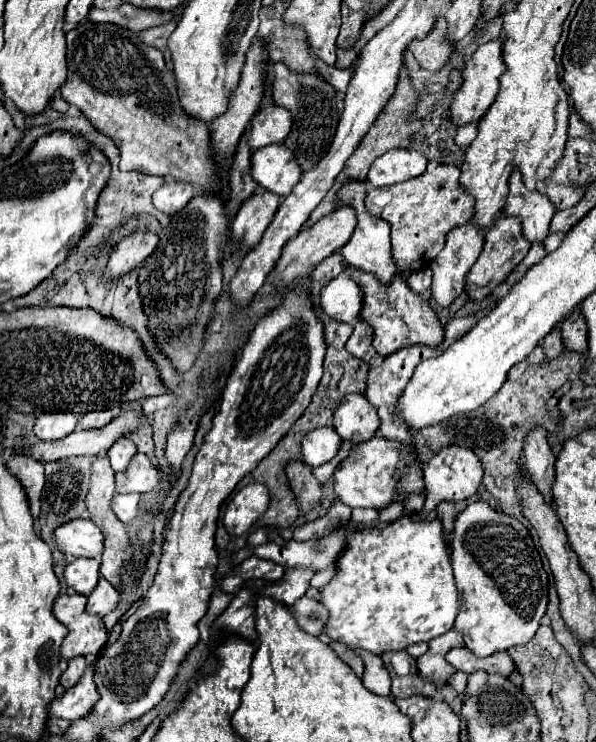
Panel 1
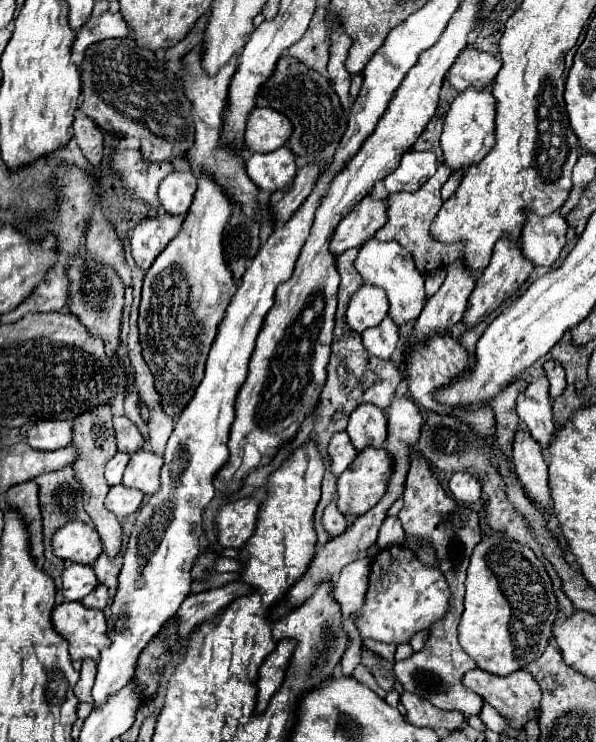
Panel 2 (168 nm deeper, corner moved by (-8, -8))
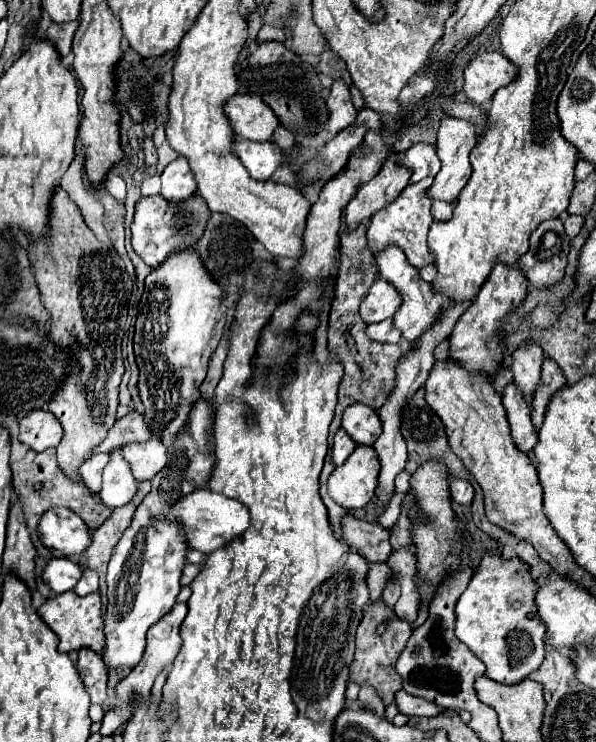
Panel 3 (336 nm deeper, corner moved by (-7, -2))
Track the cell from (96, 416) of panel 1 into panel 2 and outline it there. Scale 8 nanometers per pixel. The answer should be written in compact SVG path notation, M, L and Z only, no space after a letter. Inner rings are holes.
M125 416L114 417L115 434L117 434L117 448L119 452L137 452L139 448L145 446L145 438L143 434L137 430L137 426Z

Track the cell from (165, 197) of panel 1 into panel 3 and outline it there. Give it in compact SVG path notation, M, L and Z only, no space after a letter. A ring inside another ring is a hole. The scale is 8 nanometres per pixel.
M176 158L162 172L162 194L168 202L180 204L196 192L196 180L186 158Z

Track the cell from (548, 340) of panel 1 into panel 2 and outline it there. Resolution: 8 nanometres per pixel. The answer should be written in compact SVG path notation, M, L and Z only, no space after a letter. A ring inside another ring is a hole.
M547 360L545 362L545 374L547 374L547 378L549 378L549 382L551 382L551 390L549 390L549 396L551 396L551 400L555 400L557 396L561 396L561 390L565 390L565 370L563 370L563 366L559 364L559 362L555 362L555 360Z

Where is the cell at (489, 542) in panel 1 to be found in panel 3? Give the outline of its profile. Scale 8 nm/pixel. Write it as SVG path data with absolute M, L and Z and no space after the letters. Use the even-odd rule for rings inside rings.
M484 554L468 588L462 592L456 604L456 636L460 642L464 642L470 652L480 658L486 664L486 676L502 682L502 684L516 684L524 680L532 670L540 666L544 660L544 634L546 626L538 616L536 606L536 592L538 584L532 578L530 566L526 566L524 560L518 556L504 560L502 554Z

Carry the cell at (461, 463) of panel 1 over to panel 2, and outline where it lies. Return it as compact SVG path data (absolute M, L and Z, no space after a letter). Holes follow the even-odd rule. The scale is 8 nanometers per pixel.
M467 472L453 474L449 480L449 490L451 490L453 498L461 504L471 504L471 502L477 502L481 498L479 480Z

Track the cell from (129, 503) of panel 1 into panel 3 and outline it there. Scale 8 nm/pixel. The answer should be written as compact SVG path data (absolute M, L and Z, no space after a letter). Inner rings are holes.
M112 452L112 460L104 468L102 476L102 490L100 498L108 508L118 508L126 506L138 490L138 482L134 480L128 462L120 458L120 452Z

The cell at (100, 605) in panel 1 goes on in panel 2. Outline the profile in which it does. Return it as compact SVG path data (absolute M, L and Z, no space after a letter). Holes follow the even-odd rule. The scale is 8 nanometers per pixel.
M97 584L97 588L95 588L89 596L85 596L83 604L85 604L87 608L103 610L103 608L105 608L105 604L107 604L107 588L105 588L103 584Z

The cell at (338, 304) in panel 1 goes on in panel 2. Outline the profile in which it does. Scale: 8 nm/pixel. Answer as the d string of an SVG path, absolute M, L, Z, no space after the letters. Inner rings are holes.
M365 284L351 296L347 308L347 324L361 334L363 330L377 326L387 316L387 308L389 308L389 300L385 292L377 286Z

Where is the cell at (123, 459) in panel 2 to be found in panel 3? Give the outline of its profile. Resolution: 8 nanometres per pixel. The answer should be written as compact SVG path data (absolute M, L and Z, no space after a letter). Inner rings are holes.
M104 452L104 454L94 454L88 462L84 462L84 466L80 468L82 472L82 478L86 482L86 486L92 490L92 492L100 492L100 484L102 484L102 470L104 466L108 464L110 460L110 454Z

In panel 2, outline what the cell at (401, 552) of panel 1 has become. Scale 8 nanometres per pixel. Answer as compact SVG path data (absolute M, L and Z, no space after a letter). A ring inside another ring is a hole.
M389 546L379 552L371 568L371 586L365 596L365 606L359 610L355 626L363 638L373 638L387 644L409 642L419 630L429 626L449 608L449 586L437 566L425 566L417 554L405 546Z

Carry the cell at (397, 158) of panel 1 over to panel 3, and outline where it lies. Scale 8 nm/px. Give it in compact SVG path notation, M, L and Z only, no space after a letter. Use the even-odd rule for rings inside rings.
M418 142L404 152L404 160L400 166L412 172L410 182L420 182L426 176L436 176L440 170L440 160L436 156L436 148L426 142Z

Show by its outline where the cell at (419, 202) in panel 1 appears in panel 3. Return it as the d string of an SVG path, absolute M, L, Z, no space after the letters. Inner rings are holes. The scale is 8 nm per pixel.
M428 176L416 184L408 184L394 202L390 202L384 210L376 212L376 216L370 220L370 226L368 226L368 246L372 252L378 252L390 244L396 244L398 248L404 250L404 254L412 266L424 268L424 266L432 264L434 256L432 256L430 248L426 246L426 232L428 232L428 226L432 224L432 214L430 214L432 200L426 194L426 190L432 186L432 182L434 182L434 178Z

